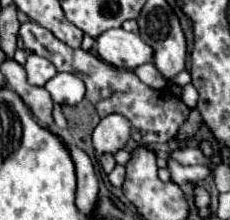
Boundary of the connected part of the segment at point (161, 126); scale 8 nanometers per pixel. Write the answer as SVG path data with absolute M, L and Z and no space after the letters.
M31 20L23 22L19 28L19 36L23 40L25 50L39 54L43 58L49 58L55 64L57 72L75 72L85 82L85 86L87 86L85 98L95 106L99 118L105 118L113 112L127 116L131 122L131 136L137 144L147 146L153 142L159 142L159 144L169 142L177 136L179 128L189 118L191 110L175 94L171 94L167 90L153 90L151 86L145 86L133 70L117 70L115 66L103 62L101 58L97 58L91 52L65 46L65 42L55 38L49 30L39 26L37 22L31 22Z

